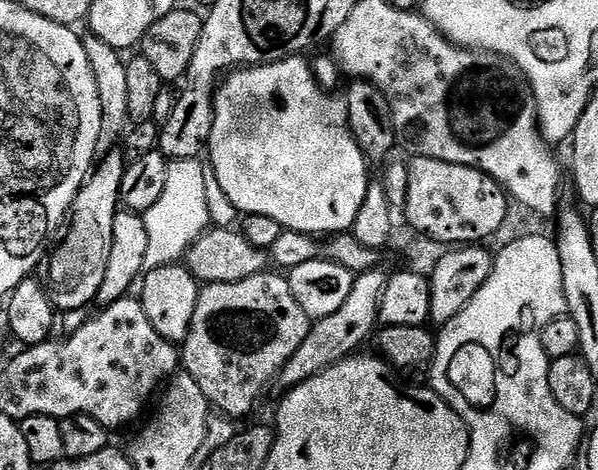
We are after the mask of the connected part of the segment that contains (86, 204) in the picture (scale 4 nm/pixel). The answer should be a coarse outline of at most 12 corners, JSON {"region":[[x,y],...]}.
{"region":[[105,156],[49,252],[59,312],[93,304],[112,253],[127,160]]}

